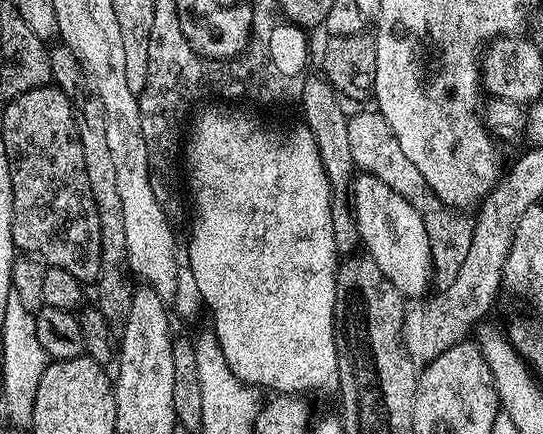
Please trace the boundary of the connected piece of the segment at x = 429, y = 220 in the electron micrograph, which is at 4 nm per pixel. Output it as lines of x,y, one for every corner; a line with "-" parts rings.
370,111
370,113
352,114
349,117
347,139
351,139
354,166
360,172
370,173
383,179
387,187
403,195
403,199
407,199
407,203
411,203
411,207
419,211
423,219
423,227
427,227
427,239
431,245
433,281
437,283
453,281
455,275
459,275
459,267
463,267
463,259
467,259
467,251
471,251
474,222
470,218
468,221
464,212
450,209
431,192
423,175
419,175
419,171
415,168
415,163
411,163
407,155
403,155
403,147
399,147
391,127
387,127
380,113

